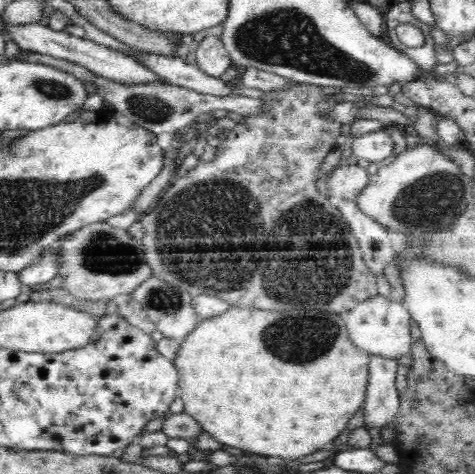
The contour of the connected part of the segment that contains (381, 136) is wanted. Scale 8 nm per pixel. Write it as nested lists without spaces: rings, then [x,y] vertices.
[[[384,128],[354,138],[351,148],[353,156],[358,159],[364,158],[370,163],[378,163],[381,160],[394,157],[392,153],[394,142]]]

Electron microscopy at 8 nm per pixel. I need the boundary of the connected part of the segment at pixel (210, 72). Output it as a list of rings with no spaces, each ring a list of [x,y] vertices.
[[[208,35],[200,40],[197,47],[192,47],[191,59],[208,76],[220,79],[226,68],[233,64],[229,52],[220,38]]]

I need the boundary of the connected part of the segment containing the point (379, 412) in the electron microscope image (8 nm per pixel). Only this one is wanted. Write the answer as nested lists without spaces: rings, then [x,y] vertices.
[[[372,355],[370,358],[368,386],[363,404],[363,426],[386,428],[399,410],[399,392],[395,380],[402,368],[396,359]]]

